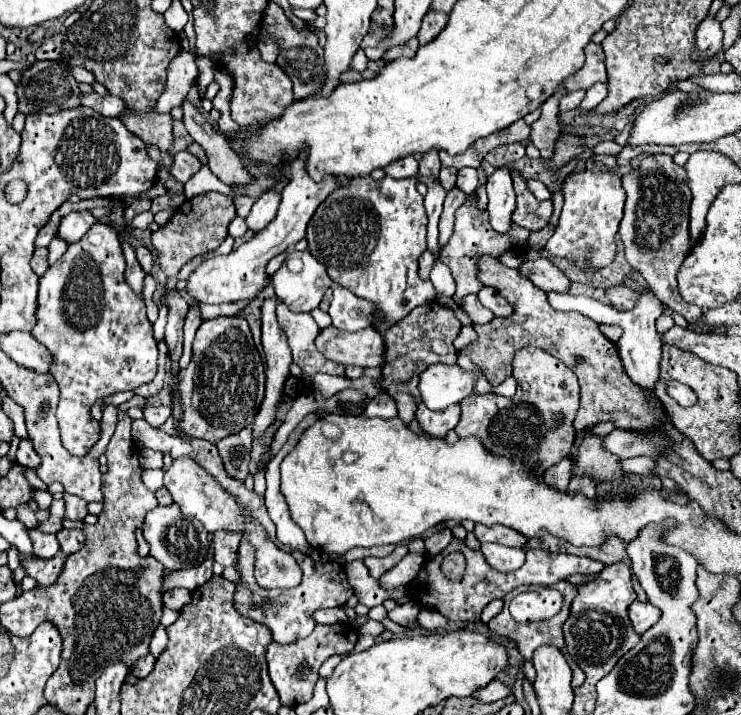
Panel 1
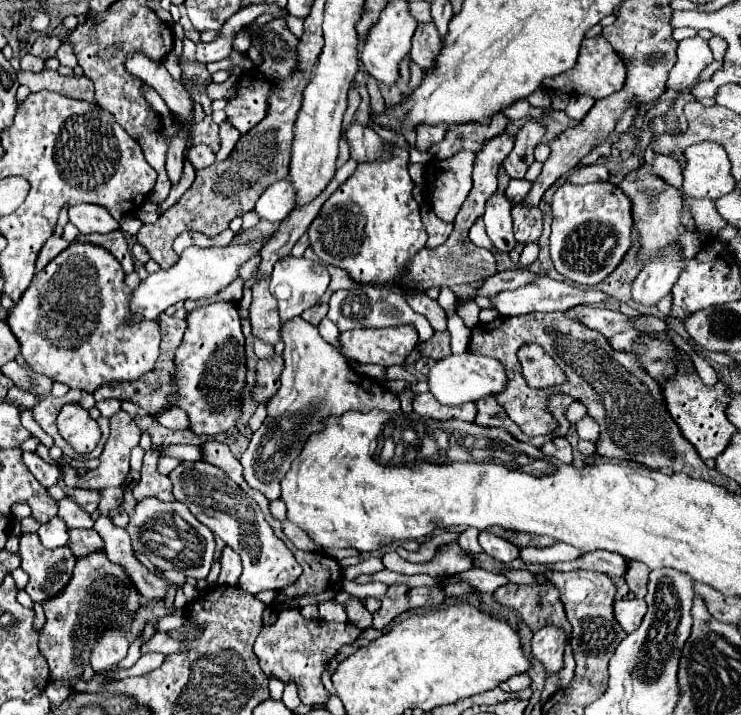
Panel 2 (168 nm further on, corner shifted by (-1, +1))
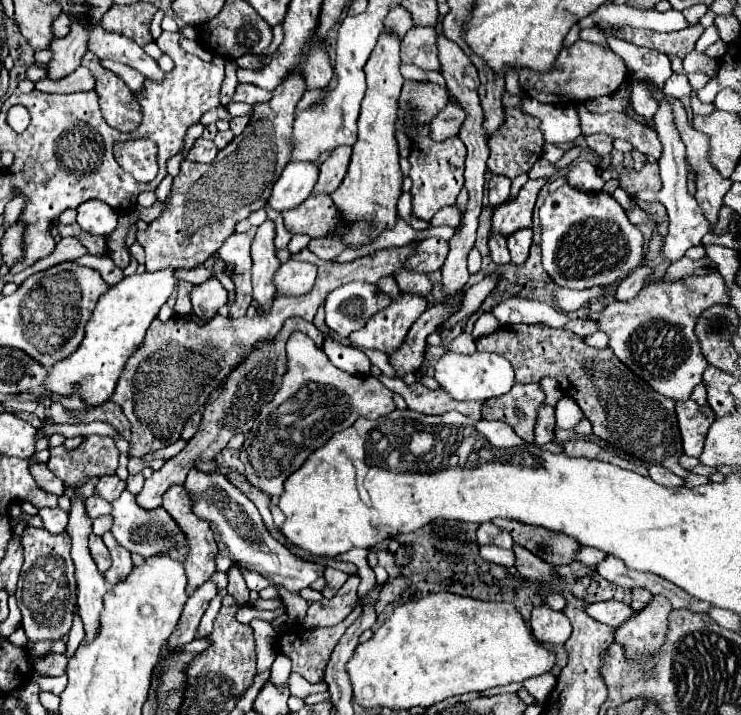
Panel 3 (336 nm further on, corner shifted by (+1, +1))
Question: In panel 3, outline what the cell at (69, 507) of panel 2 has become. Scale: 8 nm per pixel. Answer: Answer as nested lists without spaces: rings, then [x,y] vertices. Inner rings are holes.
[[[92,494],[88,500],[86,500],[86,510],[90,514],[90,518],[96,518],[100,514],[108,514],[110,512],[110,502],[106,502],[104,498],[100,498],[98,494]]]

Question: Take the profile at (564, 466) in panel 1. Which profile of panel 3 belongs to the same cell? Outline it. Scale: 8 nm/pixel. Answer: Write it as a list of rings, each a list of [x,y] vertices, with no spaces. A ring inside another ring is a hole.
[[[542,404],[538,408],[538,416],[536,416],[536,426],[534,426],[534,442],[536,444],[550,444],[554,442],[554,406]]]

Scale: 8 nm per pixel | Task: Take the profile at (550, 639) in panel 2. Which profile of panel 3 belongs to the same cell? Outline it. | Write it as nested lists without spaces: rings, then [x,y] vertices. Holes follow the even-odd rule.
[[[548,604],[532,608],[530,628],[536,640],[542,644],[564,644],[572,634],[570,620],[564,616],[564,612],[552,610]]]

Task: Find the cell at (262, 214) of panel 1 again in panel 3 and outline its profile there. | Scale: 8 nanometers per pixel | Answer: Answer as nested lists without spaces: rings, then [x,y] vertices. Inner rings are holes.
[[[288,162],[272,188],[268,204],[278,212],[300,206],[312,194],[318,172],[318,162]]]

